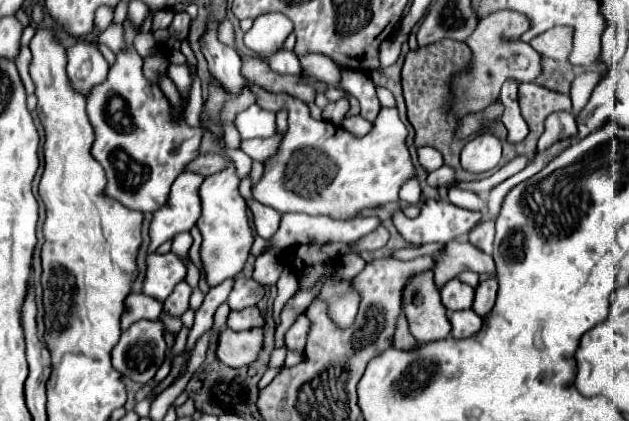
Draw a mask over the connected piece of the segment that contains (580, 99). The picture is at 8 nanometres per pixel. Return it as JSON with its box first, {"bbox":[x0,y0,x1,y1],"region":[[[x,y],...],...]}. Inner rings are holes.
{"bbox":[569,71,601,115],"region":[[[583,71],[579,75],[575,75],[577,79],[573,79],[571,83],[571,91],[569,91],[569,97],[573,101],[573,115],[577,115],[579,107],[583,107],[583,103],[589,101],[589,95],[593,91],[593,87],[597,85],[597,81],[601,79],[601,73],[599,71]]]}

